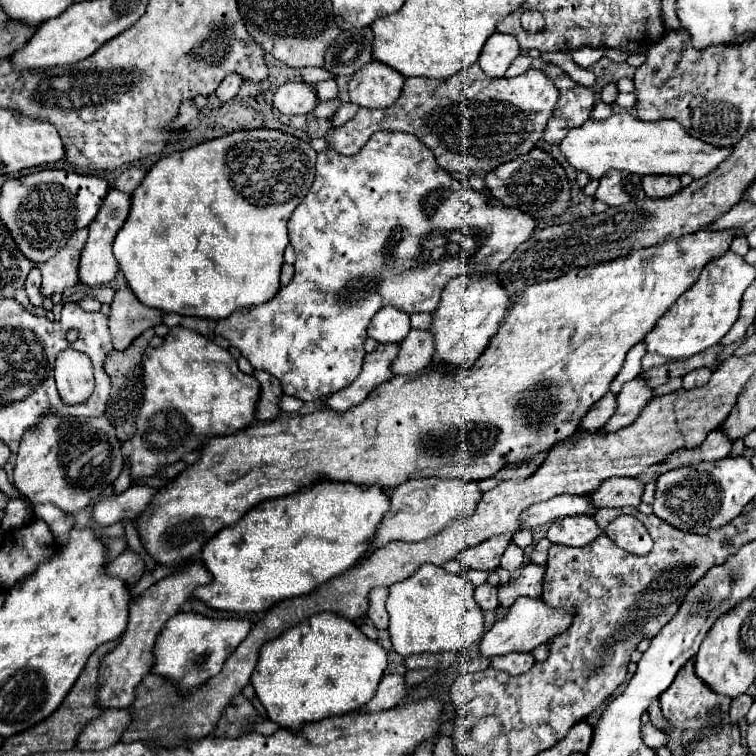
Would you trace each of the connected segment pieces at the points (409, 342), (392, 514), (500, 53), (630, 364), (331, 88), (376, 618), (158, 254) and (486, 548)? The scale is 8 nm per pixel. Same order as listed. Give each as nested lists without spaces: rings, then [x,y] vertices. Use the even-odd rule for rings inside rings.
[[[411,329],[401,341],[399,357],[395,359],[395,375],[415,375],[431,365],[435,353],[435,337],[427,329]]]
[[[421,477],[411,479],[399,485],[391,495],[391,509],[383,517],[383,523],[377,529],[373,547],[387,545],[387,541],[419,541],[437,535],[447,525],[469,519],[475,513],[477,503],[481,501],[481,489],[477,481],[459,481],[459,479],[439,479],[439,477]]]
[[[493,33],[479,55],[479,65],[489,77],[503,77],[509,69],[509,63],[515,61],[519,53],[521,49],[513,35]]]
[[[637,343],[637,345],[627,353],[627,359],[625,359],[623,369],[619,371],[619,375],[617,375],[615,381],[611,383],[611,391],[613,391],[613,393],[619,393],[621,387],[623,387],[623,383],[635,379],[635,377],[641,373],[641,359],[643,359],[645,353],[647,353],[645,343]]]
[[[323,81],[315,85],[315,91],[319,95],[321,101],[329,101],[333,97],[337,97],[337,83],[335,81]]]
[[[375,587],[369,595],[369,611],[367,617],[371,619],[375,629],[387,629],[389,625],[389,613],[385,611],[385,599],[387,599],[387,587]]]
[[[237,129],[223,137],[203,141],[185,151],[175,151],[175,153],[159,159],[157,163],[153,163],[153,167],[147,171],[141,185],[133,191],[129,217],[123,223],[123,227],[119,229],[115,243],[113,243],[115,259],[121,267],[121,271],[125,273],[125,279],[127,279],[131,291],[135,293],[135,297],[147,307],[157,307],[167,313],[207,317],[207,319],[223,319],[237,309],[261,305],[261,303],[273,299],[275,293],[279,291],[279,271],[283,265],[283,251],[289,243],[287,221],[289,221],[291,213],[295,211],[295,207],[301,203],[301,199],[311,189],[311,185],[315,181],[315,173],[317,173],[315,165],[317,165],[317,151],[307,141],[297,139],[281,129]]]
[[[487,539],[487,543],[479,543],[479,547],[469,547],[467,551],[459,553],[459,561],[467,569],[481,569],[481,571],[493,571],[499,567],[499,559],[509,545],[509,539]]]

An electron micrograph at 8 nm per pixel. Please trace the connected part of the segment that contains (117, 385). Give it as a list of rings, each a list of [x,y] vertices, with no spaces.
[[[147,329],[143,335],[139,335],[139,339],[135,339],[135,343],[131,343],[127,349],[123,351],[111,351],[111,355],[107,357],[105,363],[105,371],[111,377],[113,389],[111,389],[111,399],[109,399],[109,407],[107,407],[107,415],[109,419],[113,419],[115,427],[117,427],[117,435],[121,441],[131,439],[131,435],[135,435],[137,431],[137,413],[143,401],[143,355],[145,349],[149,347],[151,337],[155,335],[153,329]]]

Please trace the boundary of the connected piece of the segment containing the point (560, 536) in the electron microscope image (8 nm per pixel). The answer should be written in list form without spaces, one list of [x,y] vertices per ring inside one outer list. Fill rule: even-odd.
[[[563,517],[549,527],[547,539],[551,539],[551,543],[583,547],[591,543],[599,533],[599,525],[593,517]]]

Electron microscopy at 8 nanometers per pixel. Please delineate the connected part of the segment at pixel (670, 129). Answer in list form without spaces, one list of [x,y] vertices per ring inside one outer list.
[[[615,113],[605,121],[589,119],[581,127],[575,127],[567,133],[567,137],[561,141],[561,153],[567,157],[567,161],[577,169],[577,171],[587,171],[591,179],[601,179],[609,169],[619,169],[619,171],[629,171],[637,175],[683,175],[689,173],[693,179],[703,179],[711,171],[715,171],[729,155],[733,147],[713,147],[707,145],[695,137],[691,137],[683,127],[679,127],[677,121],[673,119],[663,119],[663,121],[641,121],[633,117],[631,113]]]

